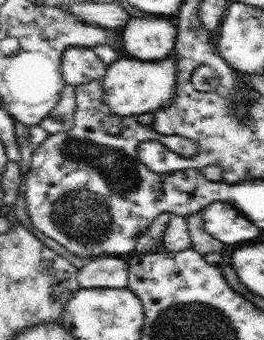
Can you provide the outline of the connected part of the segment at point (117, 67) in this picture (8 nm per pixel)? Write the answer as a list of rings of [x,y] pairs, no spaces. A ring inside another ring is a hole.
[[[170,54],[164,60],[141,60],[138,58],[118,58],[107,66],[102,81],[104,98],[113,113],[121,117],[138,117],[147,112],[155,113],[159,109],[172,105],[176,95],[176,58]]]

